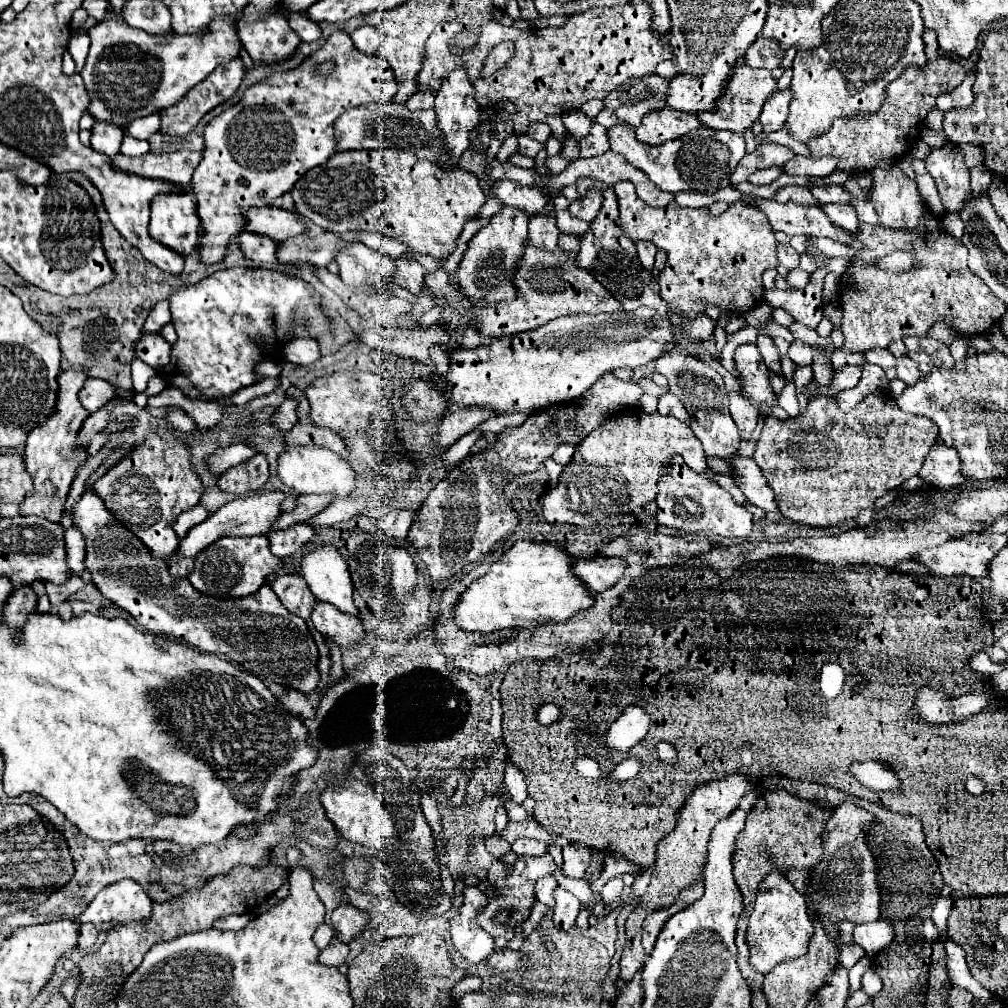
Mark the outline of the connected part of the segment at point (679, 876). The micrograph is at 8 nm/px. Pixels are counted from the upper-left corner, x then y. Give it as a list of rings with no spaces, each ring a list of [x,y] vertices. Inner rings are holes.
[[[730,774],[722,780],[712,780],[708,784],[698,786],[692,796],[684,802],[684,806],[678,812],[676,826],[670,834],[666,834],[658,844],[656,844],[656,868],[652,872],[652,880],[640,898],[640,904],[634,908],[632,916],[626,920],[626,944],[620,956],[620,978],[624,982],[632,980],[632,976],[644,966],[644,948],[640,944],[642,936],[642,920],[654,912],[654,908],[666,908],[674,904],[674,900],[680,896],[680,892],[690,884],[698,884],[704,880],[704,868],[706,868],[706,856],[708,856],[708,842],[714,826],[722,820],[728,818],[738,806],[740,800],[756,792],[758,784],[752,782],[750,776],[746,774]]]

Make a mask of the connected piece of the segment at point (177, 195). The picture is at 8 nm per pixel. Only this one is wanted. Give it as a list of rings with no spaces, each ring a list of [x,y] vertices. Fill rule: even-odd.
[[[162,192],[150,202],[150,236],[180,254],[190,254],[198,240],[196,204],[186,192]]]

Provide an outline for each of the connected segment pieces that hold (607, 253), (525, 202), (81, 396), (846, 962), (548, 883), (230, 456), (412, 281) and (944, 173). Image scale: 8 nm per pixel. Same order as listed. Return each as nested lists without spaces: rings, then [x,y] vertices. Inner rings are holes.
[[[606,188],[598,216],[590,222],[590,230],[578,236],[578,242],[578,266],[588,268],[594,274],[594,278],[604,288],[608,288],[608,292],[622,304],[626,312],[636,310],[640,306],[650,306],[660,316],[668,316],[668,304],[662,300],[662,296],[658,296],[658,284],[652,282],[652,274],[640,266],[634,242],[622,232],[618,224],[618,202],[612,188]]]
[[[500,180],[500,184],[496,182],[490,192],[492,192],[490,196],[494,196],[496,200],[522,208],[528,214],[540,212],[546,204],[546,196],[540,190],[534,190],[534,188],[528,188],[510,180]]]
[[[88,378],[82,386],[82,390],[78,392],[78,400],[80,400],[82,408],[92,414],[100,406],[110,402],[114,398],[114,392],[116,392],[116,388],[112,384],[98,380],[98,378]]]
[[[850,946],[850,948],[842,948],[842,966],[844,968],[852,968],[860,958],[862,958],[862,948],[860,946]]]
[[[552,874],[540,878],[535,885],[536,898],[538,902],[546,904],[548,908],[554,908],[554,890],[558,888],[558,880]]]
[[[240,442],[240,444],[230,444],[226,448],[218,448],[212,456],[206,458],[206,462],[208,462],[212,472],[224,474],[224,470],[228,470],[228,468],[232,468],[232,466],[236,466],[236,464],[248,460],[248,458],[252,458],[254,454],[256,454],[256,450],[252,446]]]
[[[404,252],[400,258],[394,260],[396,264],[396,272],[394,272],[394,284],[418,294],[424,282],[424,266],[418,264],[412,258],[412,252]]]
[[[946,140],[942,146],[930,148],[926,170],[936,182],[944,208],[948,212],[958,212],[970,194],[970,174],[956,144]]]

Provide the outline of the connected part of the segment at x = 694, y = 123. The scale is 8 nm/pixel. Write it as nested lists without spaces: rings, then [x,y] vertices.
[[[664,106],[658,112],[652,110],[642,118],[642,124],[636,128],[636,136],[646,144],[660,146],[700,126],[701,122],[696,115]]]

